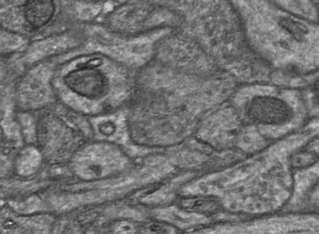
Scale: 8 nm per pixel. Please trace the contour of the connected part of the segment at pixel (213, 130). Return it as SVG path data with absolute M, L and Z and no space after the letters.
M224 104L205 114L199 121L194 136L213 147L215 152L232 149L244 123L236 109Z

